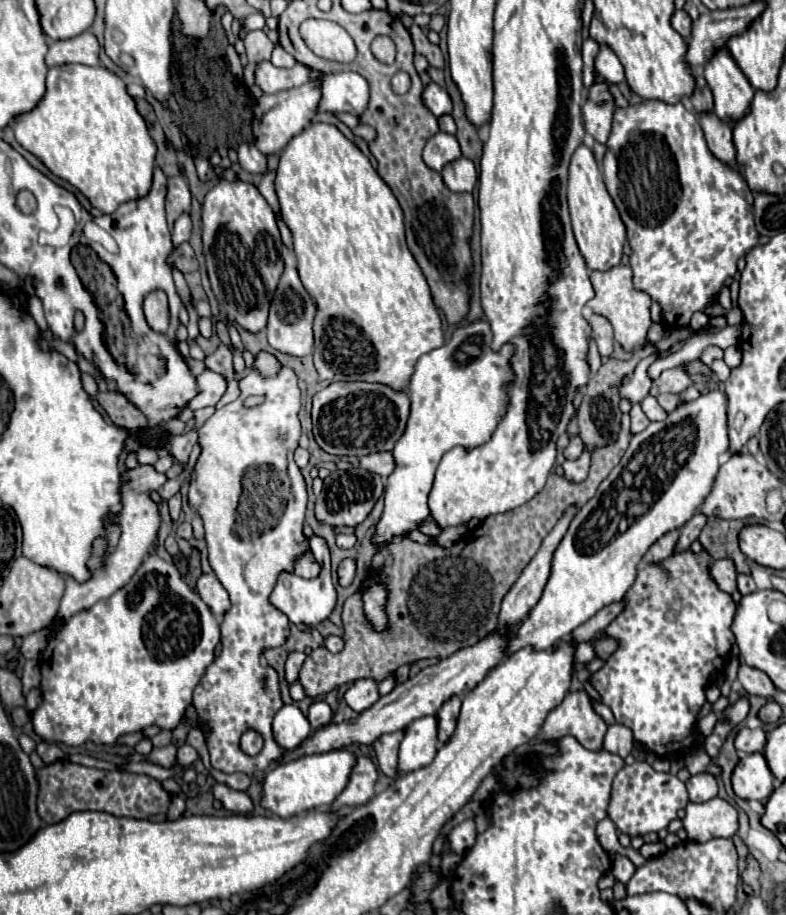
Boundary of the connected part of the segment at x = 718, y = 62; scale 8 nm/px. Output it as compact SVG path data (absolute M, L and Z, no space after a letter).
M721 49L707 65L705 79L715 97L715 115L733 127L733 119L741 119L749 111L755 89L731 59L727 49Z

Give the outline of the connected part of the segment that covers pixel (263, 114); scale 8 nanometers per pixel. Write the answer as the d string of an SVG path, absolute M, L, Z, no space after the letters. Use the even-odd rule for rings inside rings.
M307 81L301 87L281 91L277 95L261 95L257 99L255 107L255 121L253 121L254 144L263 151L265 155L279 153L297 133L301 133L317 113L317 103L319 103L319 87L315 81Z

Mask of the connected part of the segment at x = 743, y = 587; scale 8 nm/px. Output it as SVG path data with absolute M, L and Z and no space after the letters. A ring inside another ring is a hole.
M737 575L737 589L739 589L741 595L749 595L757 587L755 587L755 583L753 583L753 579L749 575Z

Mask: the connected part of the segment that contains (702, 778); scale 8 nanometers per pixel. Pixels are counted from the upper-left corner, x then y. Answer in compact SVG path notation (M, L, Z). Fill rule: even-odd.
M711 773L691 775L687 781L687 793L693 803L705 803L705 801L717 797L717 793L719 793L717 779Z

